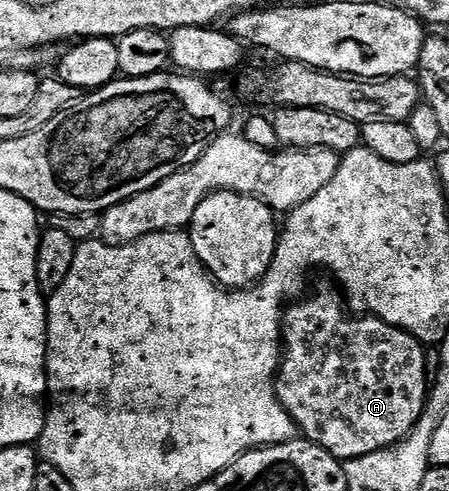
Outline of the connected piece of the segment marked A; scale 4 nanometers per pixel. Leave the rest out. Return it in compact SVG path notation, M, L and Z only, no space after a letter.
M329 284L286 307L281 322L284 347L275 383L279 402L291 414L298 433L344 462L399 443L419 422L431 384L425 373L426 345L410 332L379 318L350 314L342 293Z

